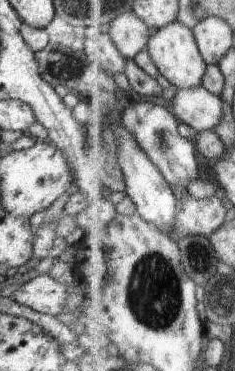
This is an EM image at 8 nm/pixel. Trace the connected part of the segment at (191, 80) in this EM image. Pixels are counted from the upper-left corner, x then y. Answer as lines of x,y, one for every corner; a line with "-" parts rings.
178,20
163,29
156,30
148,48
161,69
162,75
178,88
203,85
210,63
207,63
207,59
205,59
194,28

